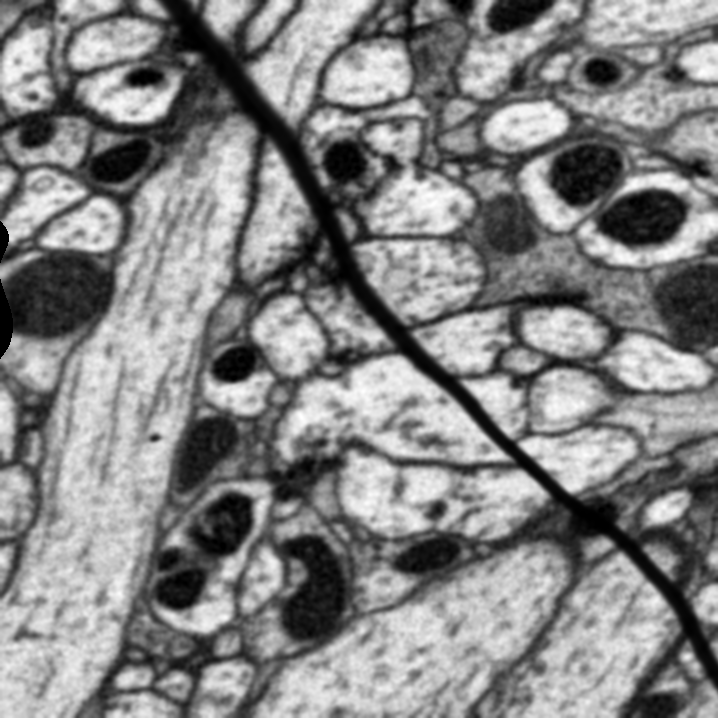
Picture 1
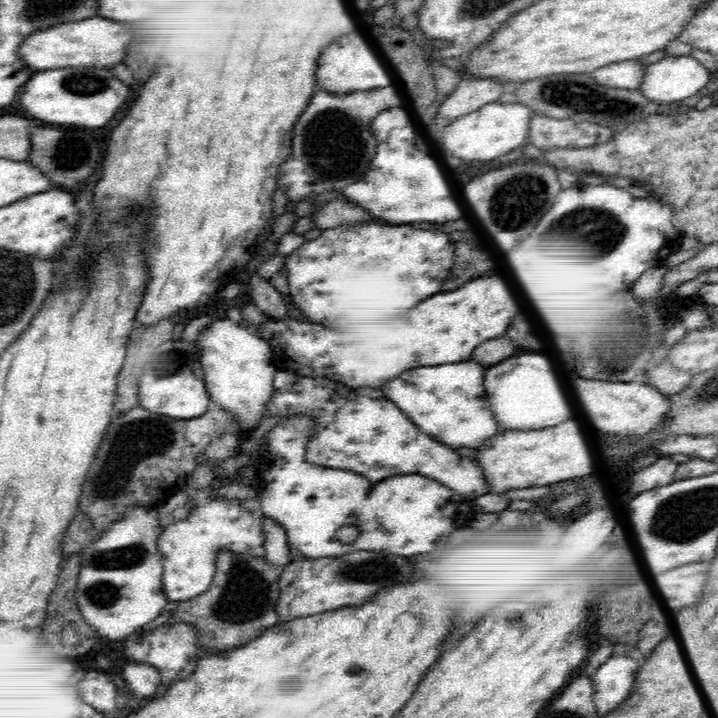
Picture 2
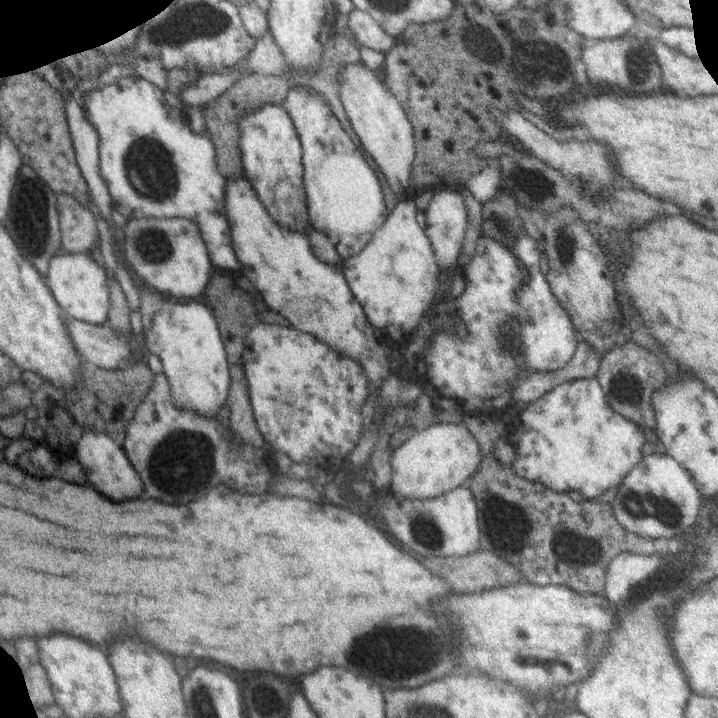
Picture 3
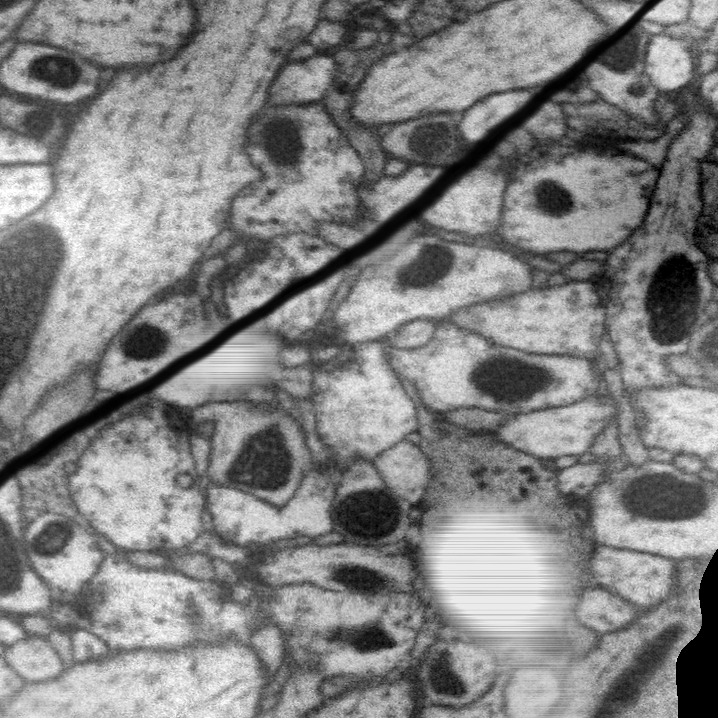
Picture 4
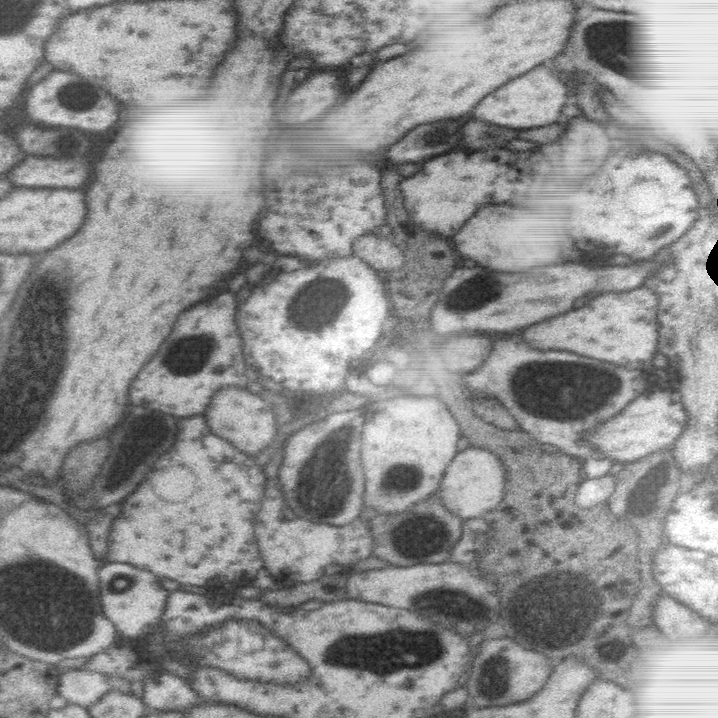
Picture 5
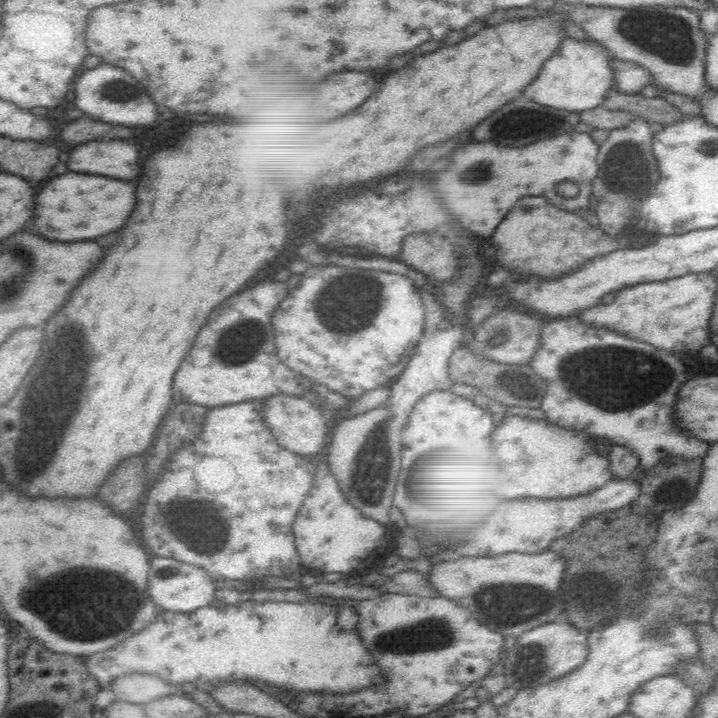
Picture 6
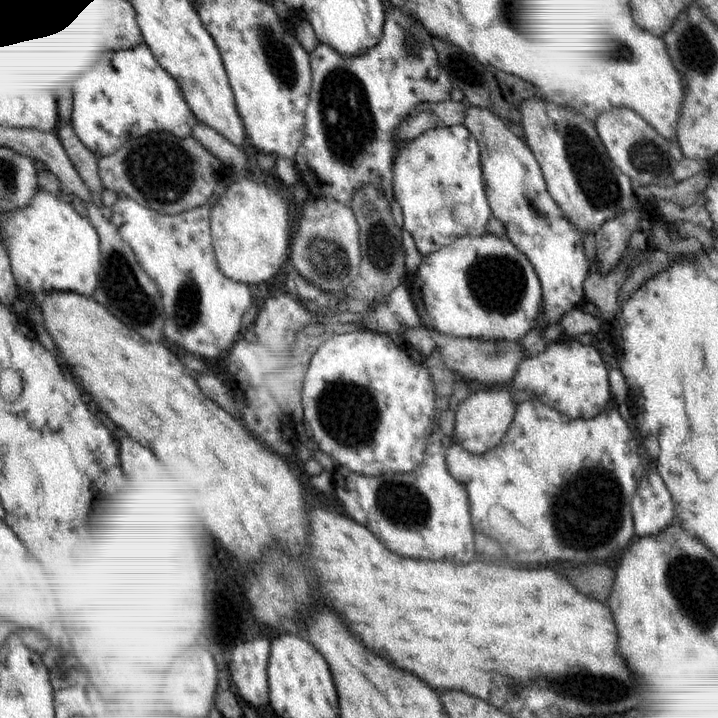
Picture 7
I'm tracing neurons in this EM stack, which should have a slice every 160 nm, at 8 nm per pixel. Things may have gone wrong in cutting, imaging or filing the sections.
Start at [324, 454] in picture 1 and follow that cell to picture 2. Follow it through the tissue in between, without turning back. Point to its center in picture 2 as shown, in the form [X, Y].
[358, 431]

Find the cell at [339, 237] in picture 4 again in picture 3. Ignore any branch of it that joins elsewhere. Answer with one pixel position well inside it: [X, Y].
[242, 420]

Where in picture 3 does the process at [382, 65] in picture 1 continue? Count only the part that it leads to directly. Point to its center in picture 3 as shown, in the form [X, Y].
[110, 470]

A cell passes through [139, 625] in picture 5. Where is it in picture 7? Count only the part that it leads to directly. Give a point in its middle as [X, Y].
[653, 510]

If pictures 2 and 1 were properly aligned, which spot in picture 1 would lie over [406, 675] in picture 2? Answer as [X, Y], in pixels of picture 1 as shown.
[491, 663]

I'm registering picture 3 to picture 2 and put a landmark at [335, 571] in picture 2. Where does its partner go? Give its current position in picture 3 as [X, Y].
[575, 318]

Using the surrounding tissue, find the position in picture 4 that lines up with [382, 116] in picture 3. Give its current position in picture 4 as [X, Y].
[515, 443]

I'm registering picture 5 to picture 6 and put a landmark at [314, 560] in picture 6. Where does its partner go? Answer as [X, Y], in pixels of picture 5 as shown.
[274, 570]

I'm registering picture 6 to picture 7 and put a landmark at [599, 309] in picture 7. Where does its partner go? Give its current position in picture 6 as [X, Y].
[390, 580]

